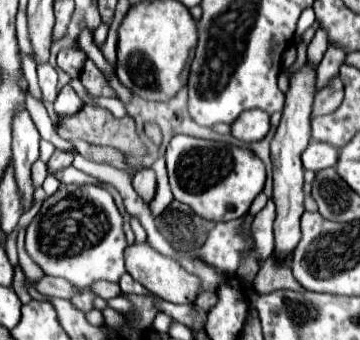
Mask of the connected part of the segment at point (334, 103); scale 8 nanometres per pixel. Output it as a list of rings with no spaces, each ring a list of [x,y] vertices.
[[[334,77],[334,81],[330,81],[330,85],[326,85],[326,89],[320,89],[320,91],[316,93],[316,101],[314,101],[312,117],[334,113],[334,111],[340,107],[342,93],[344,93],[344,91],[342,91],[340,77]]]

